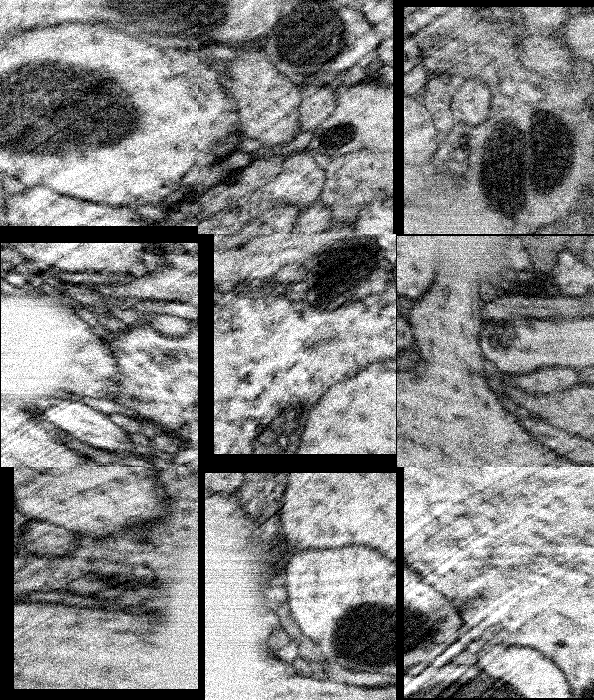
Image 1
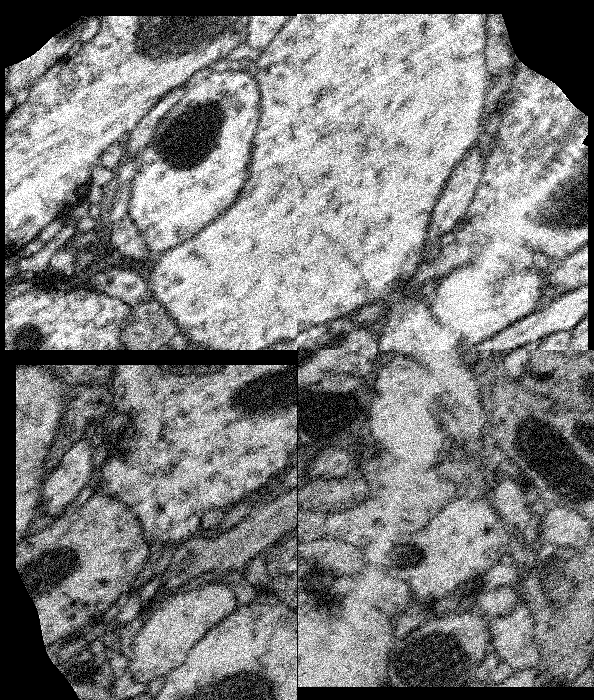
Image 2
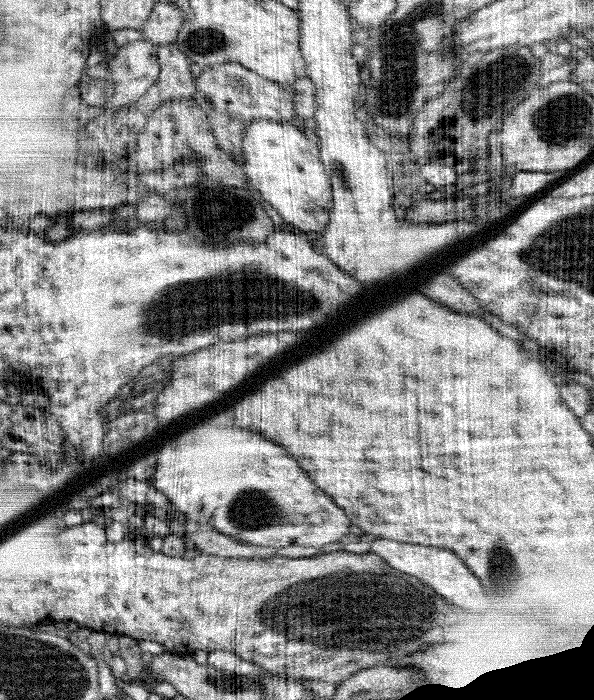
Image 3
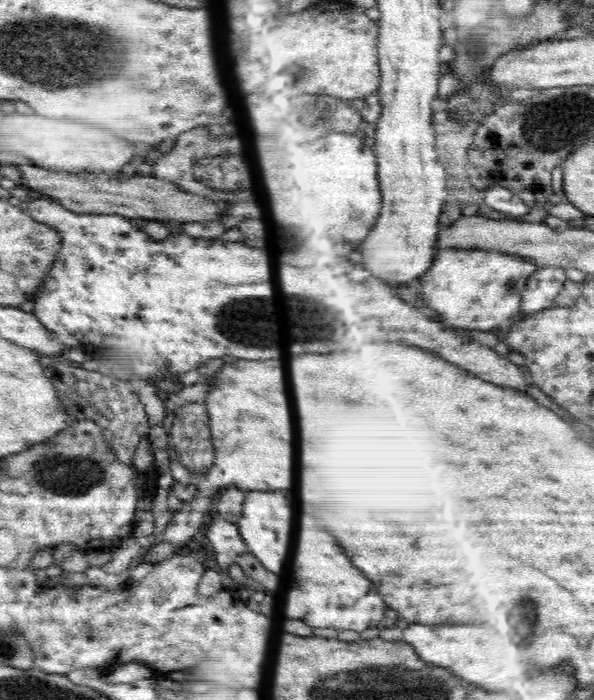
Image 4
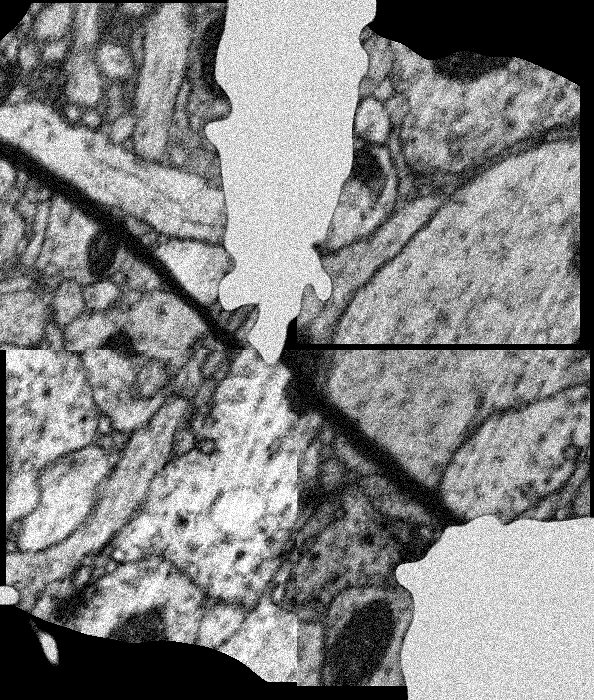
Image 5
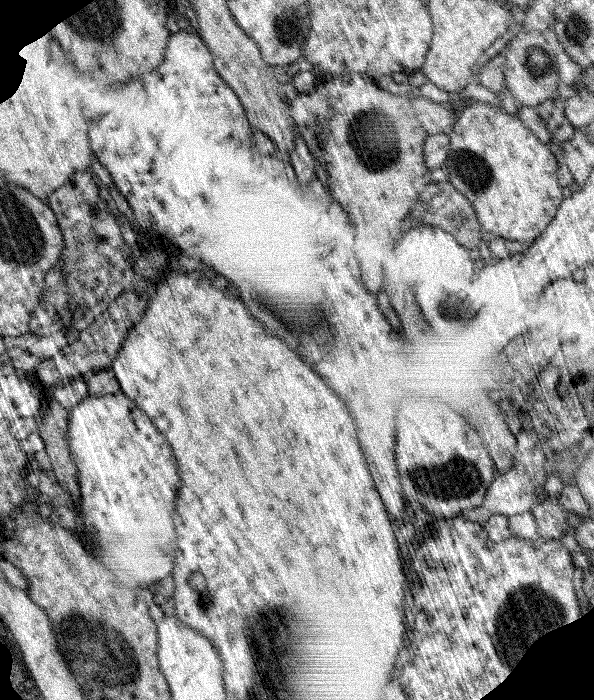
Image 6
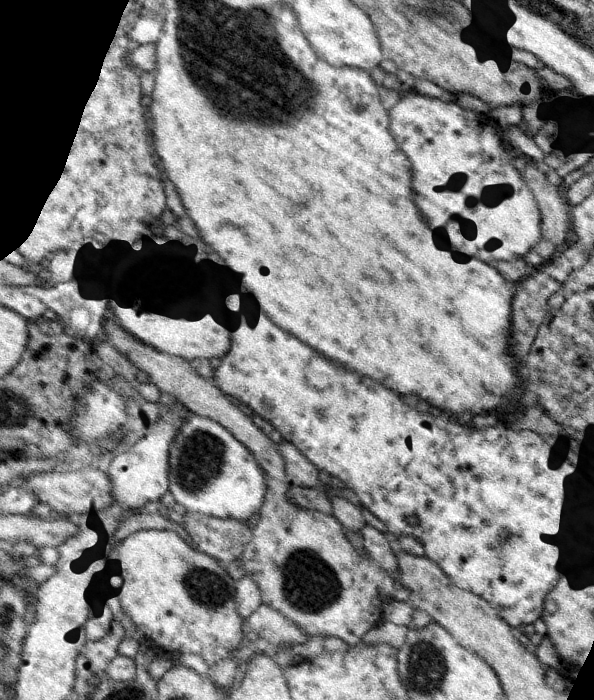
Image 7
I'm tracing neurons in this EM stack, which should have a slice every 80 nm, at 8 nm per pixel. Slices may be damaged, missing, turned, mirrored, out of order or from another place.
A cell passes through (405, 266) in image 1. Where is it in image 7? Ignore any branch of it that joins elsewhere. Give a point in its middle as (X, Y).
(211, 471)

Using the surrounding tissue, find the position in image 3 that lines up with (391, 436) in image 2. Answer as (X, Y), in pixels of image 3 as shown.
(259, 164)

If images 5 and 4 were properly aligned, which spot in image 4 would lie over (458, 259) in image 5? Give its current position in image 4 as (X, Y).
(448, 417)

